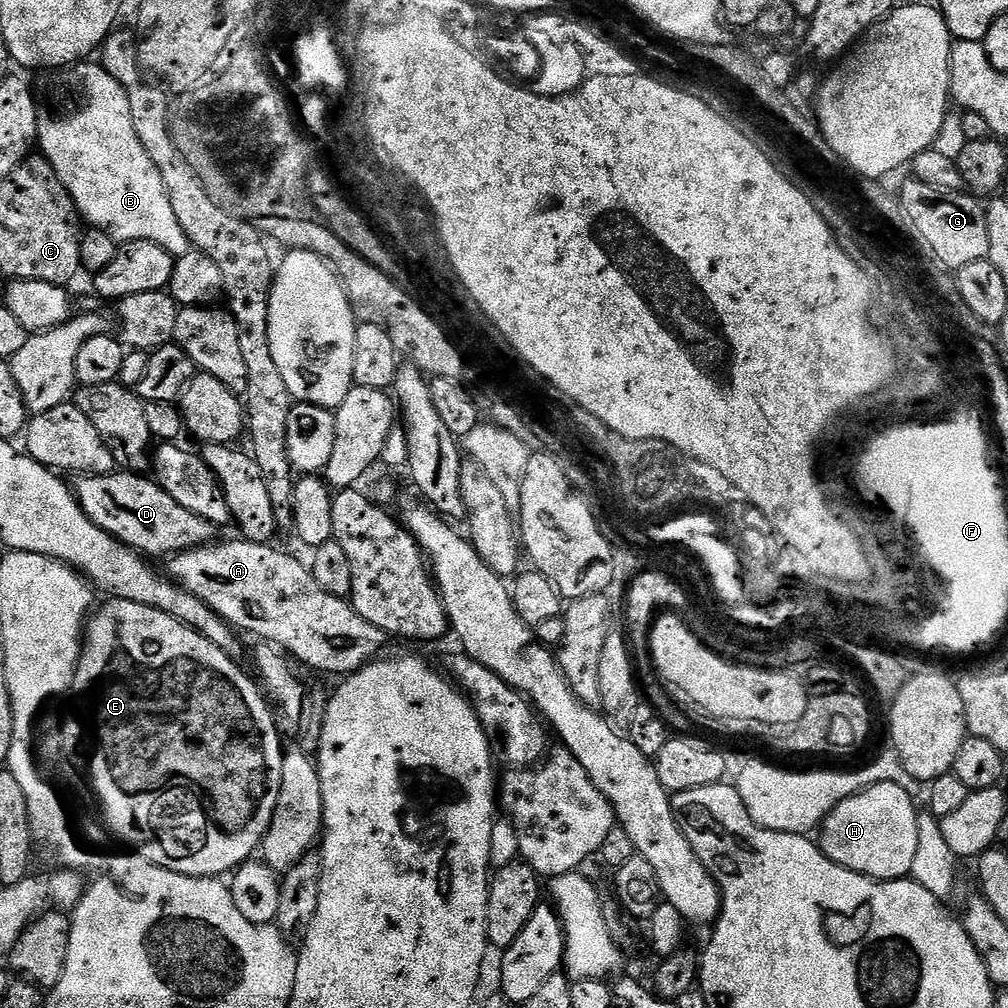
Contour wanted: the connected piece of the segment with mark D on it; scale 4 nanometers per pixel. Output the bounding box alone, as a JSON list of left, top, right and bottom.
[74,470,218,558]

